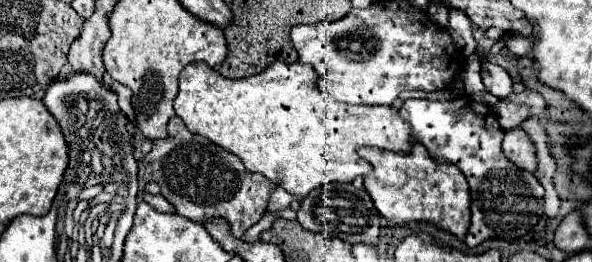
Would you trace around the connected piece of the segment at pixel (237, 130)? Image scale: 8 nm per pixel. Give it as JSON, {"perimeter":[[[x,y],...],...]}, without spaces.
{"perimeter":[[[204,61],[190,63],[180,73],[180,91],[174,99],[176,115],[190,133],[202,135],[212,143],[238,155],[250,173],[262,173],[288,193],[304,199],[312,189],[324,183],[348,183],[354,177],[370,173],[372,165],[358,157],[356,149],[372,145],[394,153],[410,151],[410,125],[400,113],[386,105],[352,105],[342,103],[324,93],[316,81],[316,69],[302,63],[276,61],[258,75],[246,79],[226,79]]]}

